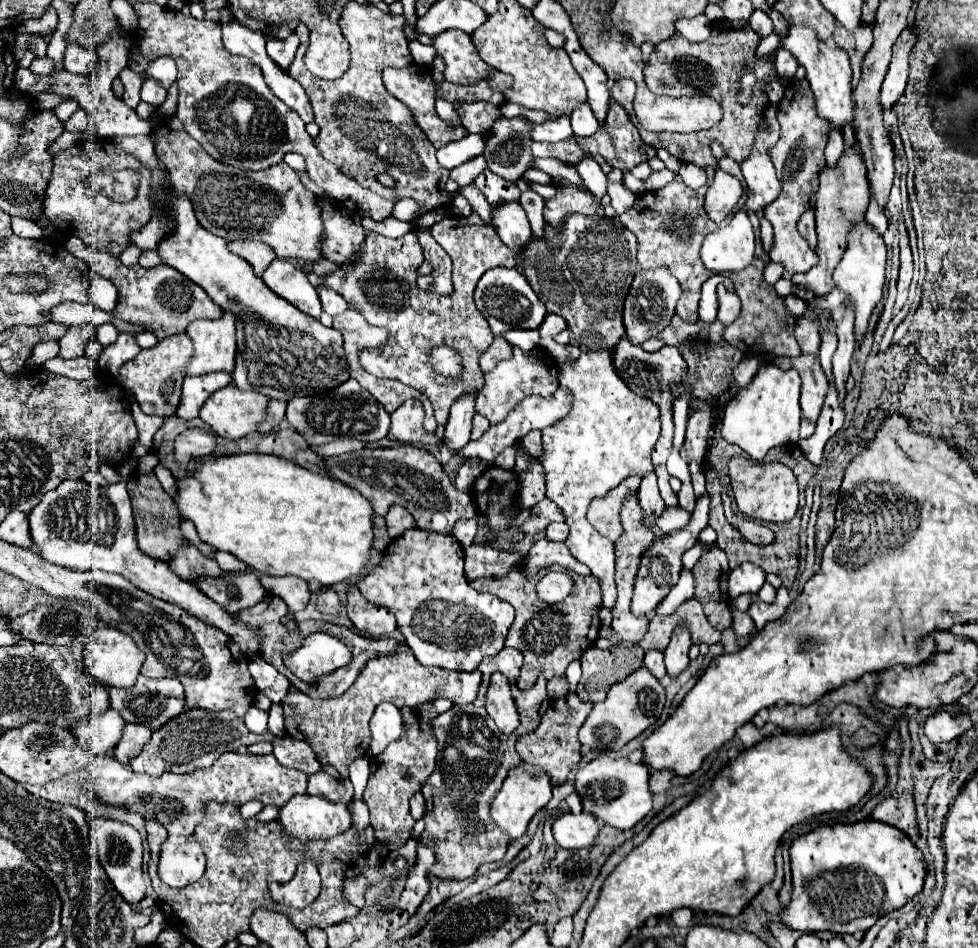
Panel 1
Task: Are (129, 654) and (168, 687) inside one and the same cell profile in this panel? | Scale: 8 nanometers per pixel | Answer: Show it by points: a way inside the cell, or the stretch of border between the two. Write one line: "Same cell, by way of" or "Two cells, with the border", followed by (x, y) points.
Two cells, with the border (109, 689), (111, 687), (129, 688), (131, 685), (134, 685), (136, 683), (137, 677), (141, 673)

